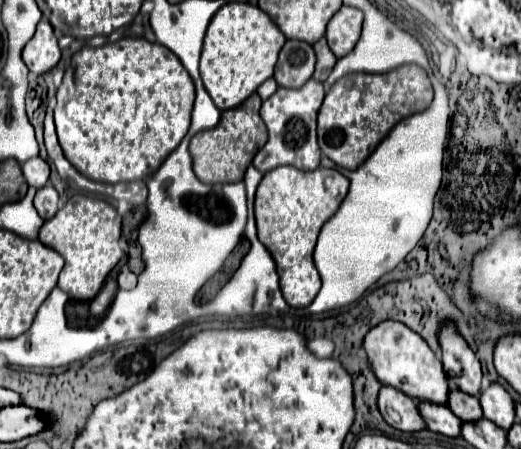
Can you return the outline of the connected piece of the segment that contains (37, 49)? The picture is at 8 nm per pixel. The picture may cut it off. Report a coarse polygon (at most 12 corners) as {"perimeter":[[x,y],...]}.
{"perimeter":[[46,18],[24,46],[22,60],[44,74],[60,60],[58,38]]}

